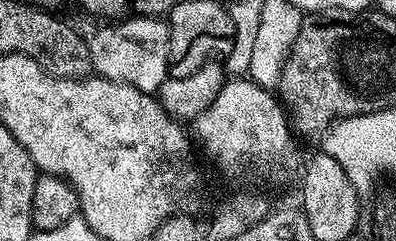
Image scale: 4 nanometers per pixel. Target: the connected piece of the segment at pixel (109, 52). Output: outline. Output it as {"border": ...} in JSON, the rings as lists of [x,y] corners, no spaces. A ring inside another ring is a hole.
{"border":[[[132,16],[117,22],[114,26],[101,26],[93,35],[88,35],[91,64],[100,77],[118,82],[131,84],[131,88],[139,88],[144,94],[156,95],[169,73],[169,24],[157,16]]]}

